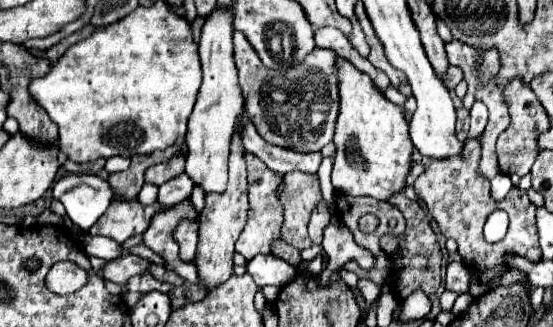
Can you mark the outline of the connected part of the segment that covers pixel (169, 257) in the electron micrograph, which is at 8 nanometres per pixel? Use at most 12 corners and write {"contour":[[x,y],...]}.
{"contour":[[192,203],[158,213],[144,231],[144,243],[164,259],[164,267],[197,285],[196,266],[186,266],[172,239],[184,217],[198,219]]}

